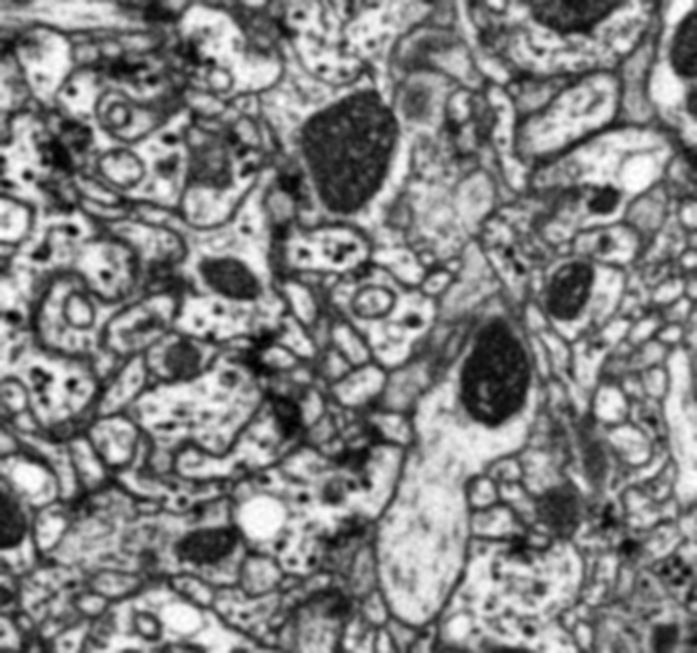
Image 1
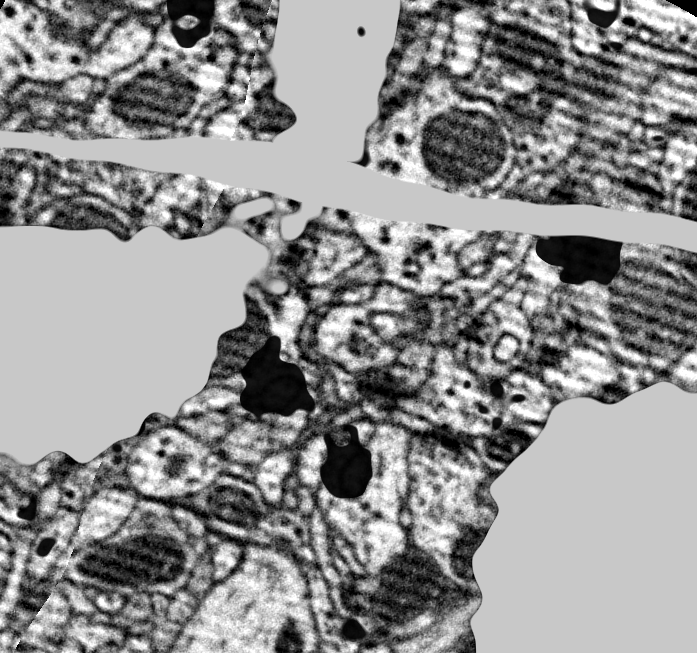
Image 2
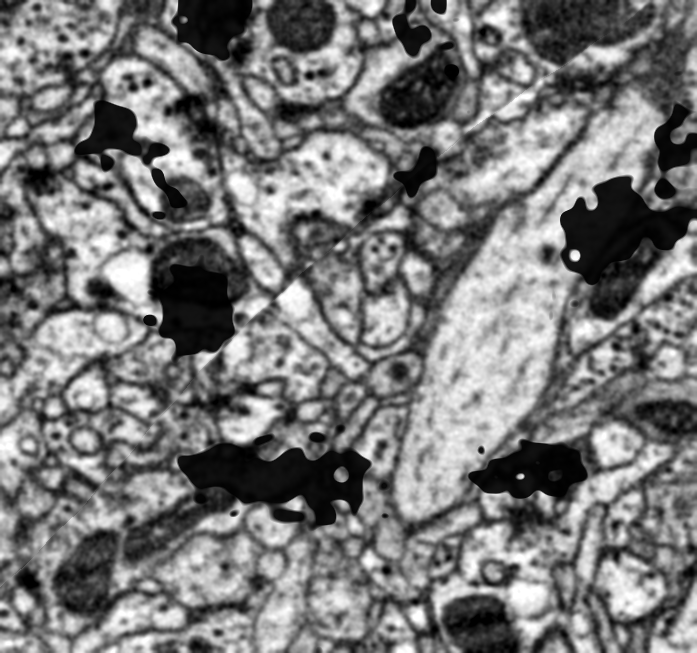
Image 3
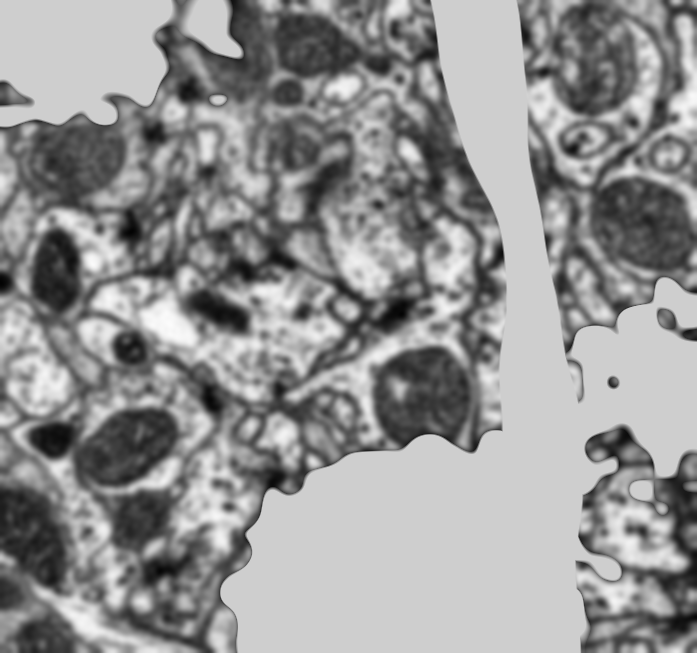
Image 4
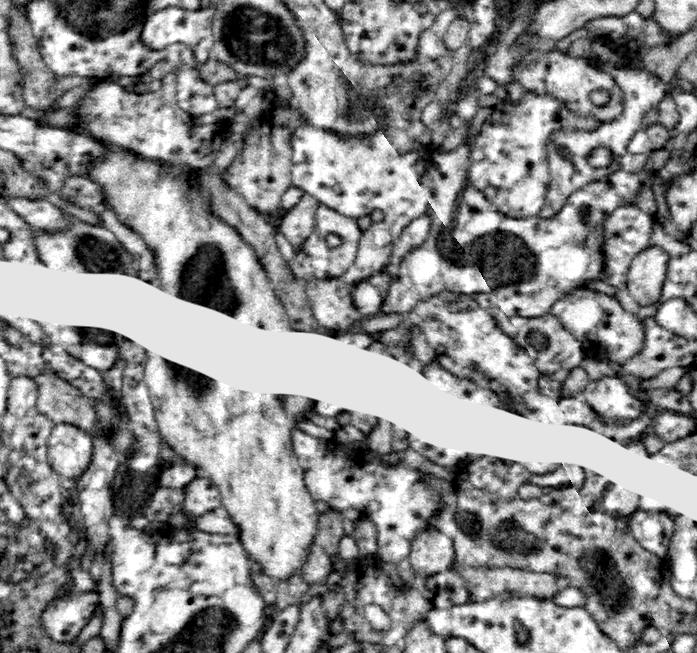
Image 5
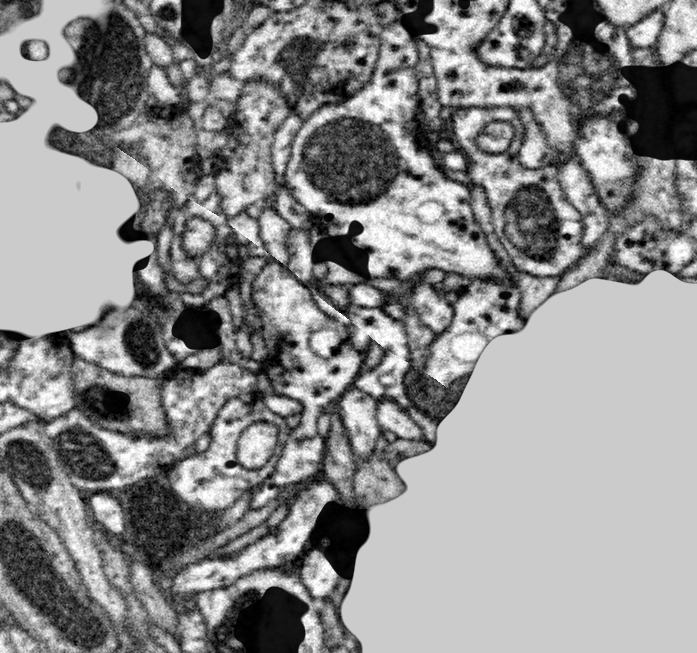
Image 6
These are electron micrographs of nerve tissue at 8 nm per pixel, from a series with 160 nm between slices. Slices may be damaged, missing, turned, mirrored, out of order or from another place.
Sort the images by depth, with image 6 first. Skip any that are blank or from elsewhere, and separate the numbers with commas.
6, 2, 4, 1, 5, 3

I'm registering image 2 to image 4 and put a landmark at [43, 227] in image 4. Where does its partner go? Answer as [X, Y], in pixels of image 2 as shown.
[642, 379]

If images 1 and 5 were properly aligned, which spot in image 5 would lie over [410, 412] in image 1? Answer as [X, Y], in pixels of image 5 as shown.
[282, 409]

